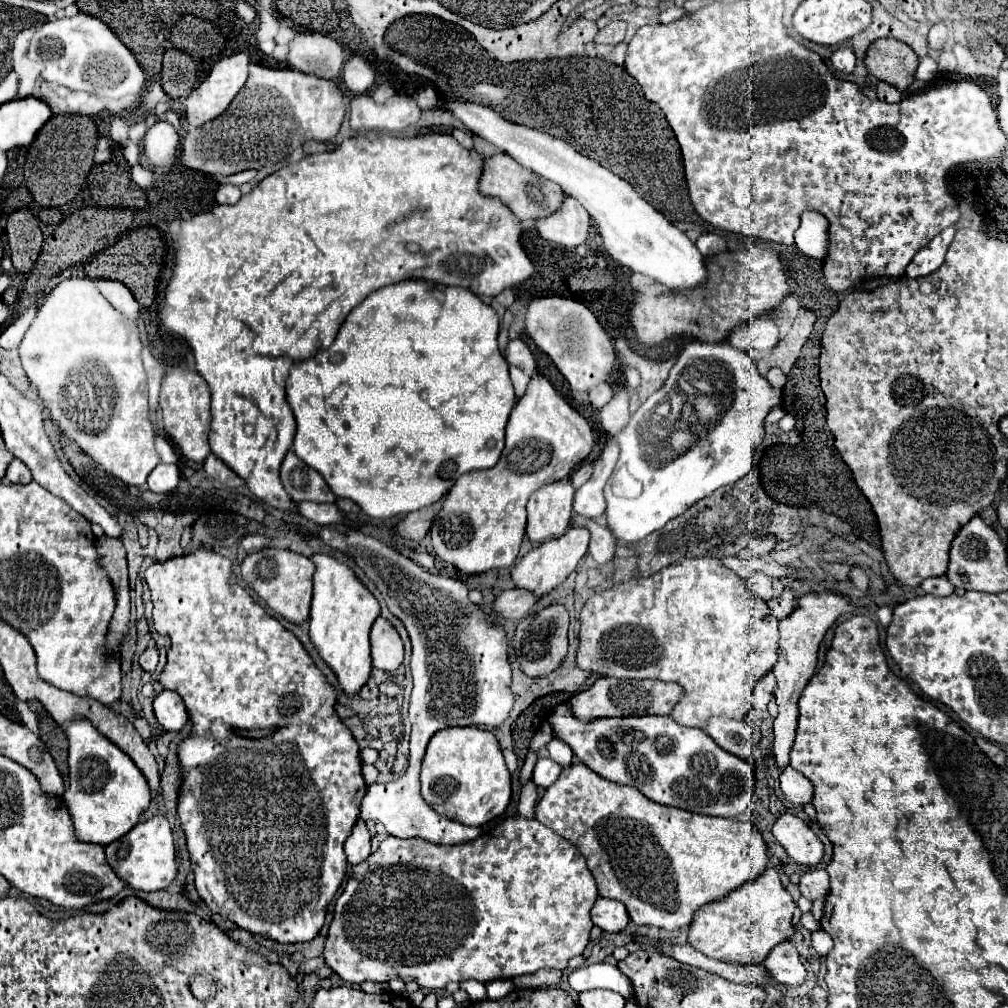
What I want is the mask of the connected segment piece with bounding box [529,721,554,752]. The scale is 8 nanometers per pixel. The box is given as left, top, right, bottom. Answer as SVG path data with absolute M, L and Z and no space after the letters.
M544 721L539 727L539 730L535 733L535 736L530 742L529 751L537 751L544 748L547 743L554 737L553 730L549 723Z

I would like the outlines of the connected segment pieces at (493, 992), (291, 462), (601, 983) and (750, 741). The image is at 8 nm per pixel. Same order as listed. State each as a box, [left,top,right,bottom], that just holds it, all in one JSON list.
[[487,982,513,1000],[281,450,335,502],[569,962,633,998],[703,716,761,762]]

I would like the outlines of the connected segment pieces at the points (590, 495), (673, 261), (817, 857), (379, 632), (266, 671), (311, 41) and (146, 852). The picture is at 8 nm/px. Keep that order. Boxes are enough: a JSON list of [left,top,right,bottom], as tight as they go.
[[573,436,619,518],[437,98,707,292],[773,814,823,866],[371,616,403,672],[145,550,367,944],[289,32,345,80],[105,814,177,892]]

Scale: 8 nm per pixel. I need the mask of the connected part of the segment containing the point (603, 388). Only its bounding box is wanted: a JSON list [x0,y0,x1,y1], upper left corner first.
[589,384,613,408]

